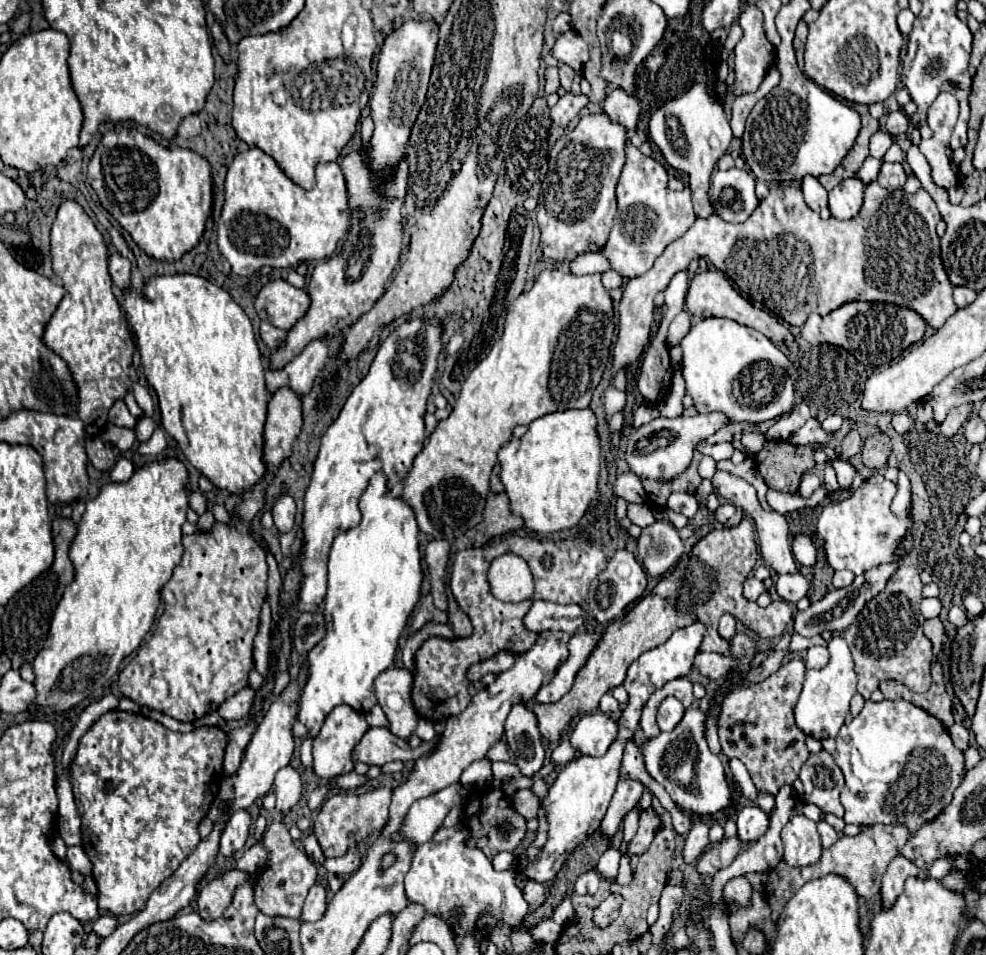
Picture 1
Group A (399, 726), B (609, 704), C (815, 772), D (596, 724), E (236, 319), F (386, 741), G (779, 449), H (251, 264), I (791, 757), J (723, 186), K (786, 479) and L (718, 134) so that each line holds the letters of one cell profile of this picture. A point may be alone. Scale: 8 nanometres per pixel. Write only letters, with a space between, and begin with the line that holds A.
A
B
C
D
E
F
G K
H
I
J
L

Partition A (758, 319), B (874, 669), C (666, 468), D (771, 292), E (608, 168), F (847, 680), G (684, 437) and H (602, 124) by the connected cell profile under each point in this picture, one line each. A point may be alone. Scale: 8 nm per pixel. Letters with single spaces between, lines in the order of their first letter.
A
B
C G
D
E H
F

